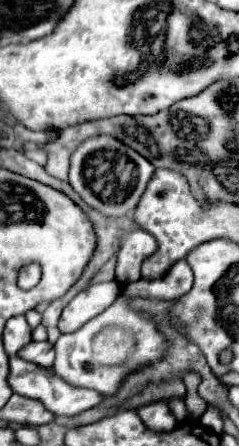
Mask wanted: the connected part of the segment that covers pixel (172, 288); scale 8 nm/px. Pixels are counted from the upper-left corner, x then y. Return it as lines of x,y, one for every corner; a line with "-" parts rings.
185,260
175,262
161,278
137,280
121,286
121,294
127,298
149,298
149,300
175,300
187,294
193,286
193,270

